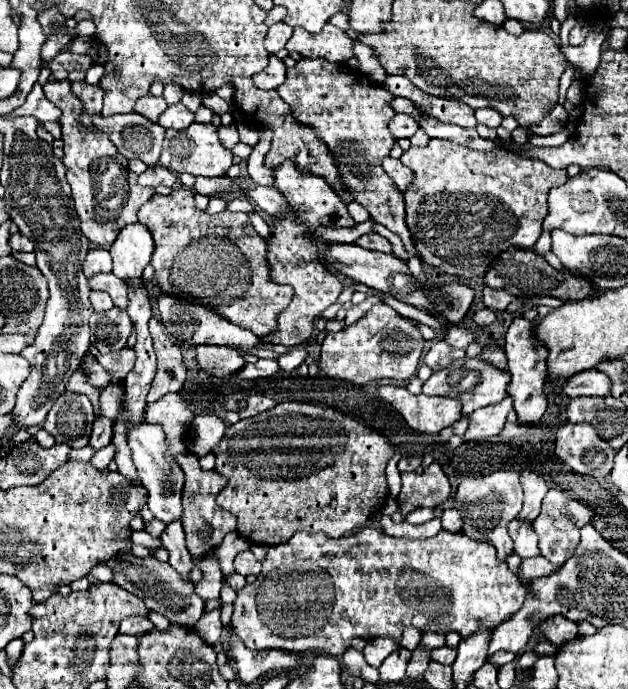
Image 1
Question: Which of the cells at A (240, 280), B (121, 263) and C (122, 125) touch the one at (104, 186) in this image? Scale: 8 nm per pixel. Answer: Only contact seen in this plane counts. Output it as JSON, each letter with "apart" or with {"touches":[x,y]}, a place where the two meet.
{"A":{"touches":[143,205]},"B":{"touches":[120,230]},"C":{"touches":[117,149]}}

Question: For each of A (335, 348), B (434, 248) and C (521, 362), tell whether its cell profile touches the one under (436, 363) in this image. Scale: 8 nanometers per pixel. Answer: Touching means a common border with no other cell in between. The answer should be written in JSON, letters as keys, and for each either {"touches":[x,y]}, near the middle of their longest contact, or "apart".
{"A":{"touches":[424,352]},"B":"apart","C":"apart"}

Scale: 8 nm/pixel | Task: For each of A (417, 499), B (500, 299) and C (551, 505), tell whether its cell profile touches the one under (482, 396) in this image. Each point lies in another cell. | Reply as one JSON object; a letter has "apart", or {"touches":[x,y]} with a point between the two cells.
{"A":"apart","B":"apart","C":"apart"}

